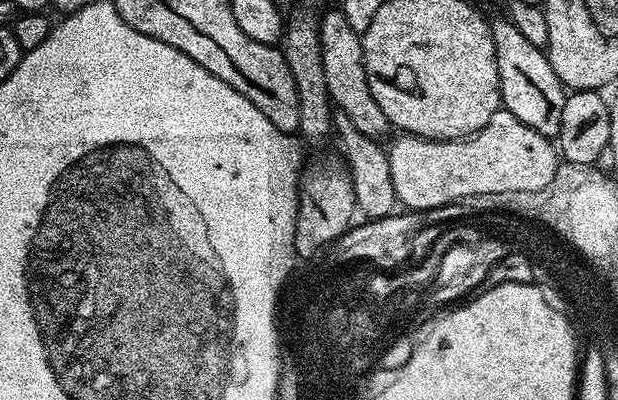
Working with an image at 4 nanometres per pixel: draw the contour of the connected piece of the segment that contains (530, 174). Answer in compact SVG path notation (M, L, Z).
M503 106L482 130L462 140L397 137L386 148L388 169L397 201L408 210L438 208L469 198L499 198L507 192L537 192L550 186L558 163L557 145L538 130L530 130L526 122L518 122Z

